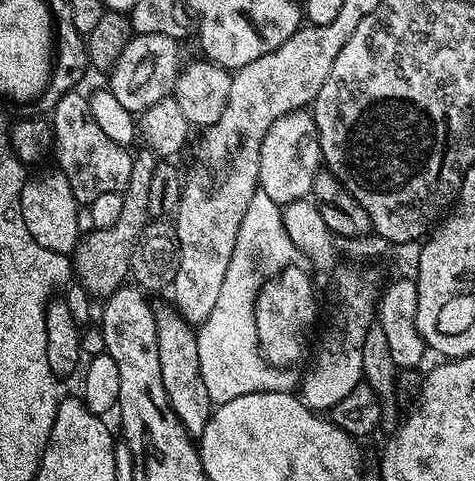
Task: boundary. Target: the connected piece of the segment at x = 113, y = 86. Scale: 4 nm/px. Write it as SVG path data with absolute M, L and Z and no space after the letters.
M142 32L134 35L123 47L108 73L107 87L115 94L115 98L134 114L146 112L155 102L171 95L177 75L181 73L183 59L181 60L182 45L163 34Z

